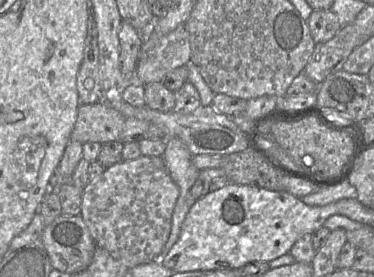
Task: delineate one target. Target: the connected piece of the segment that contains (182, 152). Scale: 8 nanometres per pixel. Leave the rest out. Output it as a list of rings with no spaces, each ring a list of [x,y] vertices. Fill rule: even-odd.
[[[166,138],[166,144],[162,158],[179,188],[179,197],[173,213],[171,233],[161,254],[162,257],[179,238],[182,224],[194,203],[190,189],[200,174],[200,170],[193,165],[193,155],[180,139]]]

